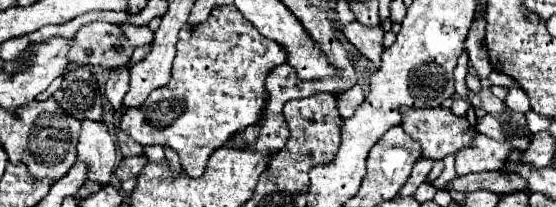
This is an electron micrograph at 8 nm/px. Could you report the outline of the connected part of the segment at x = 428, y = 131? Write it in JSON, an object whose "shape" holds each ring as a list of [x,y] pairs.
{"shape":[[[402,108],[402,128],[404,132],[420,142],[422,146],[422,154],[426,158],[434,158],[434,160],[442,160],[446,154],[458,152],[460,148],[468,148],[472,146],[472,138],[474,138],[474,130],[470,128],[466,118],[458,118],[452,114],[452,110],[448,108]]]}

